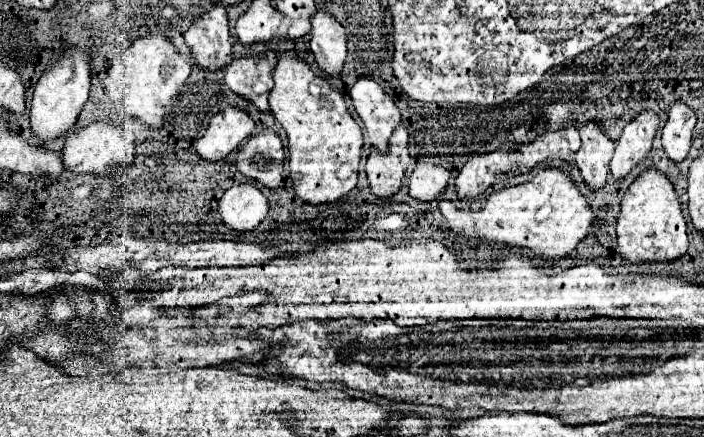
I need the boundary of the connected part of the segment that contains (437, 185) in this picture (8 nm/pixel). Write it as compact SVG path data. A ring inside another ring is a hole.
M417 163L415 171L409 177L409 195L417 201L435 201L439 199L449 183L449 171L439 165Z

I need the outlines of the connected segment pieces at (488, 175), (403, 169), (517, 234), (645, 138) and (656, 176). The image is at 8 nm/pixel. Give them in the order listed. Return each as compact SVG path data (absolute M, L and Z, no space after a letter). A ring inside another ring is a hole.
M565 127L559 129L555 133L543 133L537 137L537 141L523 145L517 151L495 151L495 153L487 153L487 155L471 155L469 161L465 163L465 167L461 169L461 173L455 179L455 187L457 187L457 195L459 199L475 199L479 195L483 195L489 187L493 187L495 183L499 183L499 175L517 175L517 173L527 173L535 167L539 167L541 163L545 163L547 159L559 159L559 161L571 161L573 153L577 153L581 147L581 139L579 139L579 131L575 127Z
M401 125L391 137L387 153L373 151L367 159L369 189L381 199L391 199L403 187L403 177L409 171L409 137L407 129Z
M553 167L539 169L539 173L535 175L535 185L525 183L509 187L509 205L489 205L489 213L461 211L453 201L439 201L439 211L445 217L447 229L453 231L459 243L467 239L479 239L489 247L529 247L531 251L535 251L535 257L553 261L551 265L571 255L577 243L585 239L593 217L593 211L589 209L577 185L569 179L567 173Z
M643 111L623 129L623 135L617 141L617 149L611 161L611 181L625 179L629 171L647 157L649 149L653 147L657 127L657 115L651 111Z
M647 169L627 189L617 223L619 255L629 263L675 261L687 253L687 225L671 181L657 169Z

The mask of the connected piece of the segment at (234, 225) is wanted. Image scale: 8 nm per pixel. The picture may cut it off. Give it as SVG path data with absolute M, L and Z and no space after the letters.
M249 183L231 187L219 199L221 221L233 231L241 233L253 231L267 217L267 211L269 211L267 199L257 187Z

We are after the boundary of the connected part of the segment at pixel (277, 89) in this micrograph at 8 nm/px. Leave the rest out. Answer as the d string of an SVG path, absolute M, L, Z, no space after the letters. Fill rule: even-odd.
M281 53L273 71L273 91L269 93L271 113L287 133L289 179L295 195L309 205L335 203L357 185L357 169L363 149L363 133L349 115L345 97L327 79L319 79L307 63L293 53Z

